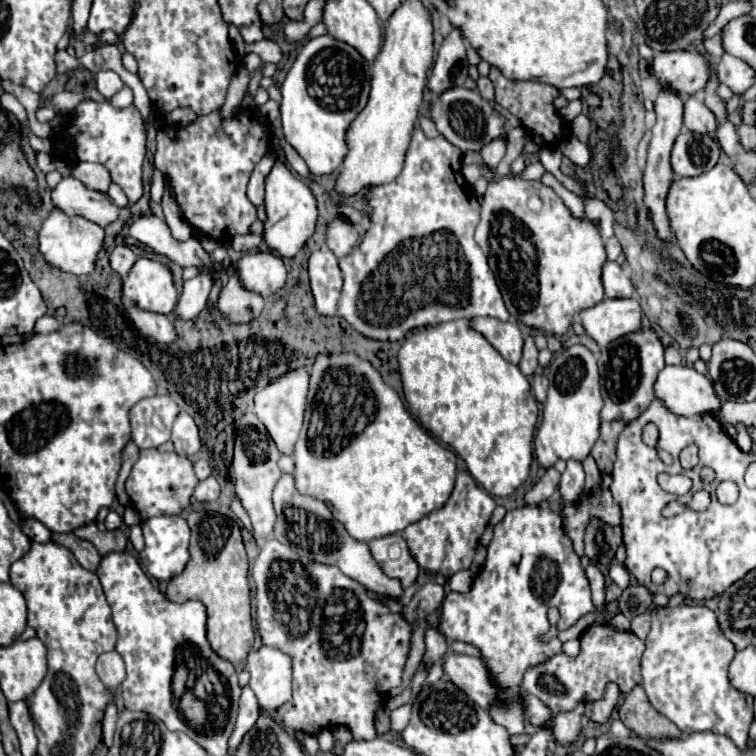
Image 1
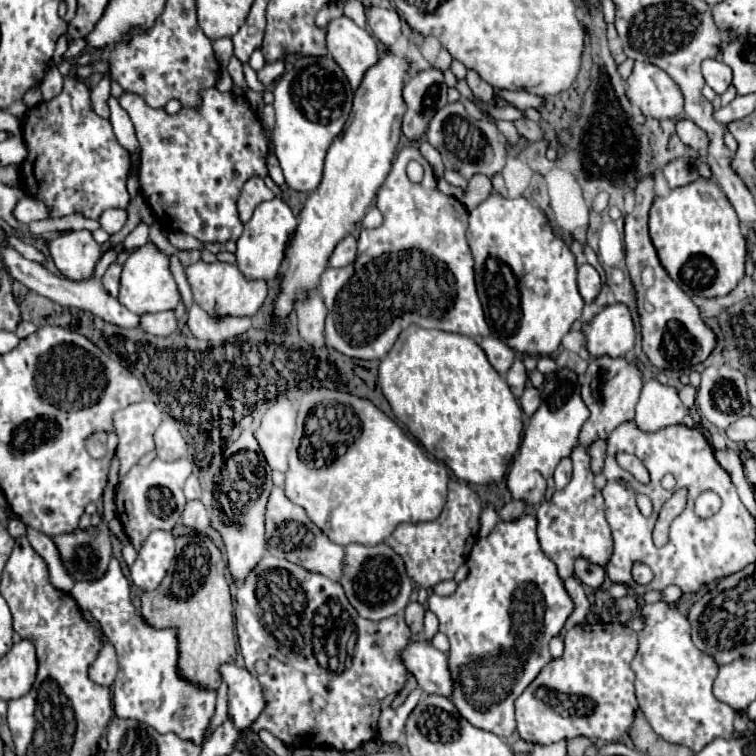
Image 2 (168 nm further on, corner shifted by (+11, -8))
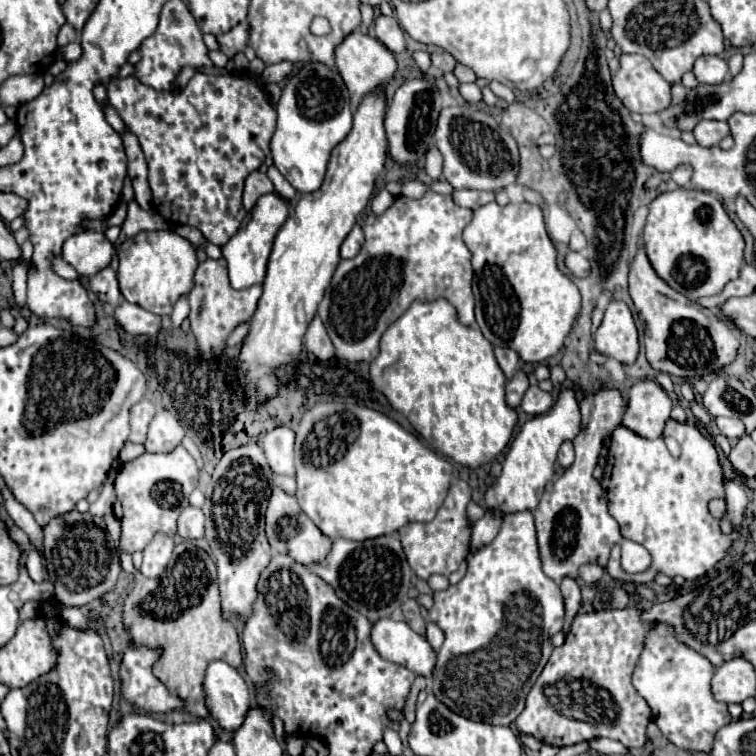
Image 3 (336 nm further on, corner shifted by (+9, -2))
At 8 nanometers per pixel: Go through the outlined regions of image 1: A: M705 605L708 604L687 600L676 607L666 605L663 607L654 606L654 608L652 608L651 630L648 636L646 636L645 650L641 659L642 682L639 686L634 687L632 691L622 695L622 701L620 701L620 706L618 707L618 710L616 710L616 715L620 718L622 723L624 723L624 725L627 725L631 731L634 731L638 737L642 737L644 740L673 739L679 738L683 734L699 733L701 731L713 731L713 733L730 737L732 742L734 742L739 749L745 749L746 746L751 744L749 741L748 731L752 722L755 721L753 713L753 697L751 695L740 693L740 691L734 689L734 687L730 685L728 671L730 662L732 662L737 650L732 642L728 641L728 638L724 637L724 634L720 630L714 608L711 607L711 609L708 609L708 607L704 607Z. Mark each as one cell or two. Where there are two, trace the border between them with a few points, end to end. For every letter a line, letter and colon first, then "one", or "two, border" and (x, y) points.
A: two, border (640, 685), (649, 702), (682, 734)

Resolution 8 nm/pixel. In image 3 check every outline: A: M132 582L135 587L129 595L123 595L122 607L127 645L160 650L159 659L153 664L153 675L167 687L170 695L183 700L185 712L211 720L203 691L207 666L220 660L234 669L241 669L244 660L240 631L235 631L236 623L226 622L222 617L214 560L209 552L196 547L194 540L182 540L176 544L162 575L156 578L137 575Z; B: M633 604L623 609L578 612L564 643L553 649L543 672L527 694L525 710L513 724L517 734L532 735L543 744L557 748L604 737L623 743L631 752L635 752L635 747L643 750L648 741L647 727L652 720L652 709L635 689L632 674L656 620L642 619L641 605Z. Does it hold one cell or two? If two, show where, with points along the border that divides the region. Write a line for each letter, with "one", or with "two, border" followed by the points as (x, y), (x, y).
A: one
B: one

